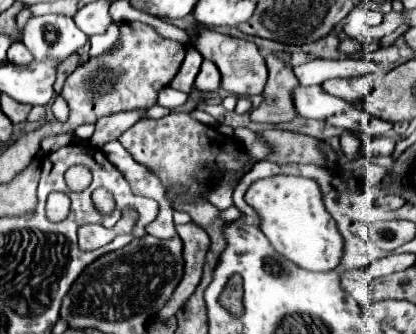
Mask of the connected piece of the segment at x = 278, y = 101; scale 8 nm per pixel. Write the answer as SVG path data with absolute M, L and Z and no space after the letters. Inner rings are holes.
M267 56L269 80L263 90L263 100L255 110L251 110L253 122L287 122L297 118L293 104L293 88L299 86L299 80L285 62L279 62L275 56Z

